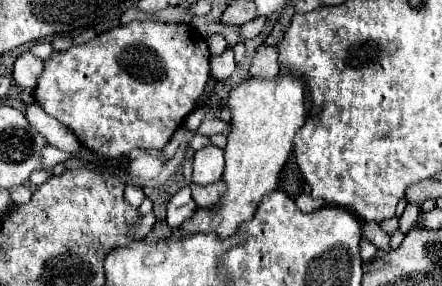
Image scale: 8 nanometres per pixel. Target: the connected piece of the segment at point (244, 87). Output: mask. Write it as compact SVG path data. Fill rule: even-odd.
M292 74L276 76L276 78L250 78L244 84L238 84L228 98L230 106L230 124L232 130L228 134L228 144L224 148L226 168L222 180L226 182L226 194L214 208L196 208L192 218L184 220L178 228L176 236L190 236L196 232L214 232L220 240L232 236L240 222L250 220L254 216L254 208L258 208L262 196L268 196L276 184L278 174L284 168L294 134L304 126L306 110L302 104L304 82Z

